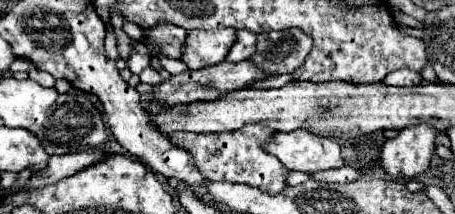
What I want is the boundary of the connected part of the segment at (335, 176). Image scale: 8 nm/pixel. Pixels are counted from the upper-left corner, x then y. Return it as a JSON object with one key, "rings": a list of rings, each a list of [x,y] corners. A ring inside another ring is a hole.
{"rings":[[[339,167],[339,169],[331,169],[331,171],[321,171],[321,173],[313,173],[311,175],[317,181],[327,181],[327,183],[349,183],[353,179],[359,179],[361,173],[349,167]]]}

